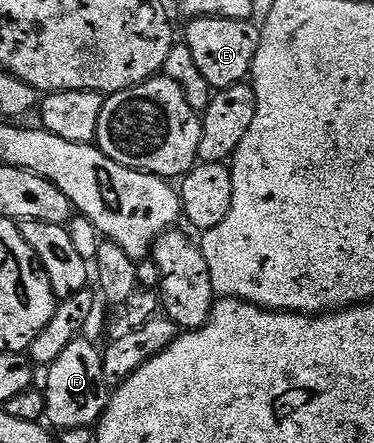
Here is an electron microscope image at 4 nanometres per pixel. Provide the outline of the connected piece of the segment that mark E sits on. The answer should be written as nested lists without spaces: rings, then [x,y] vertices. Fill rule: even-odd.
[[[202,16],[199,20],[188,21],[187,27],[189,29],[186,30],[185,36],[183,36],[183,43],[191,50],[191,55],[194,56],[199,71],[203,73],[203,78],[207,78],[210,89],[230,88],[242,83],[252,73],[253,59],[261,41],[261,30],[256,23],[247,20],[228,20],[227,18]]]

